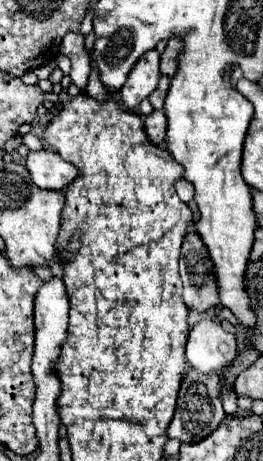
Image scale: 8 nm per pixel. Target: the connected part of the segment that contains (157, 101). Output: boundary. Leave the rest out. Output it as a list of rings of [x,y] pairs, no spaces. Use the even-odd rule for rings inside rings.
[[[162,76],[162,78],[160,78],[160,82],[158,82],[158,86],[156,86],[156,92],[152,92],[152,94],[148,96],[150,104],[152,104],[156,110],[162,110],[162,108],[164,108],[164,98],[166,98],[168,86],[170,86],[170,78]]]

